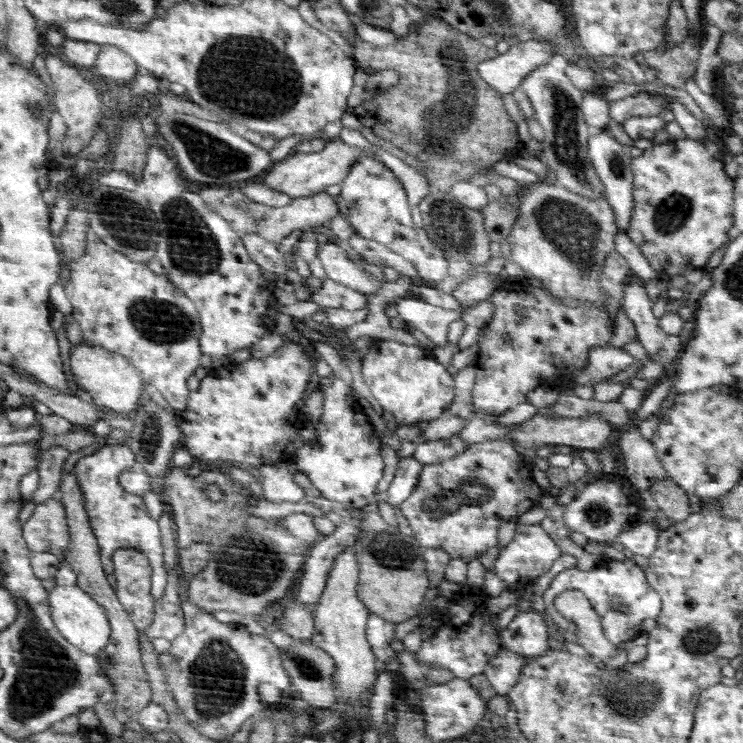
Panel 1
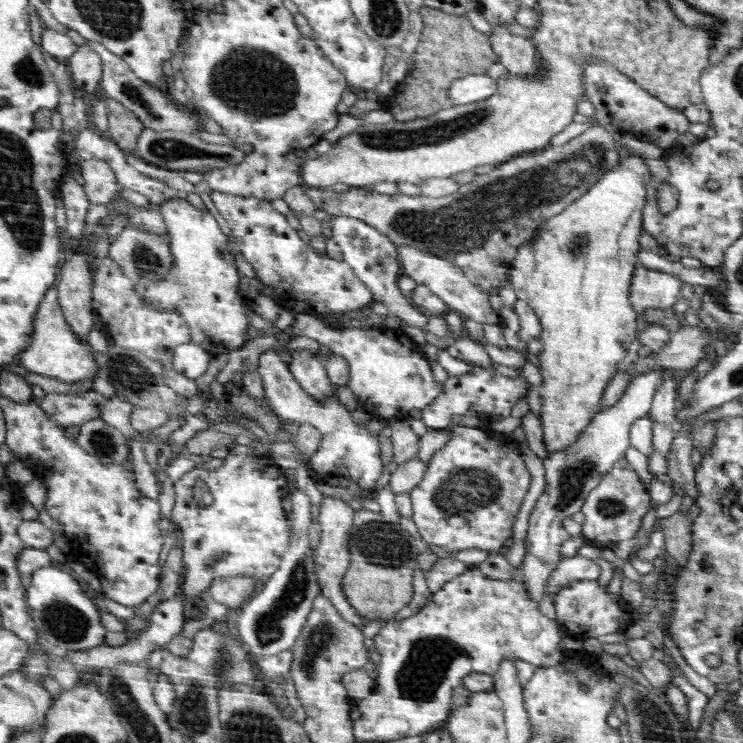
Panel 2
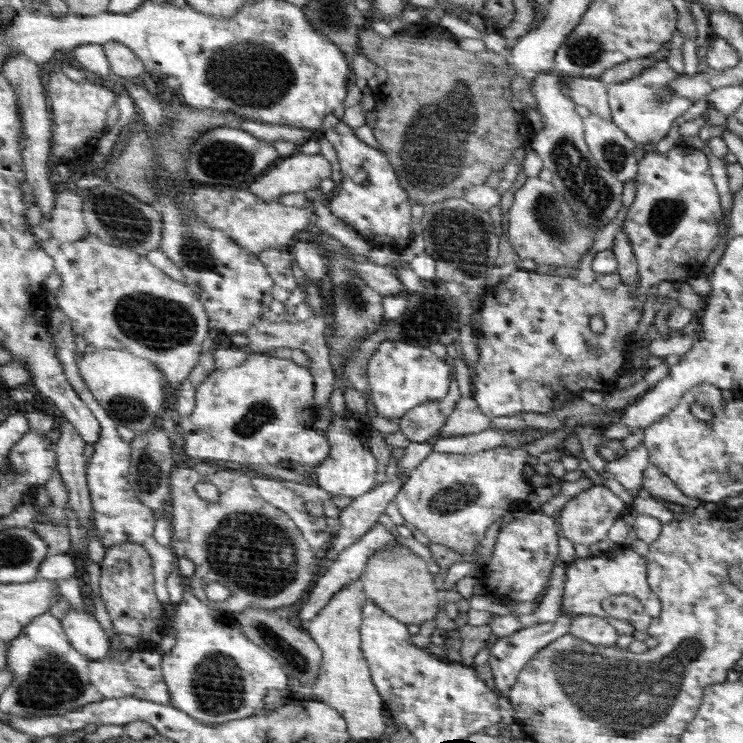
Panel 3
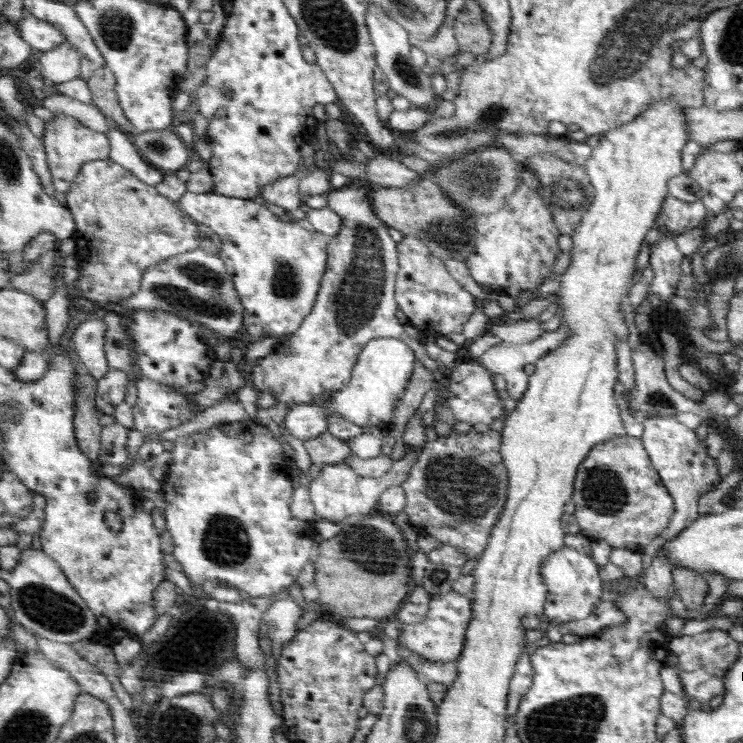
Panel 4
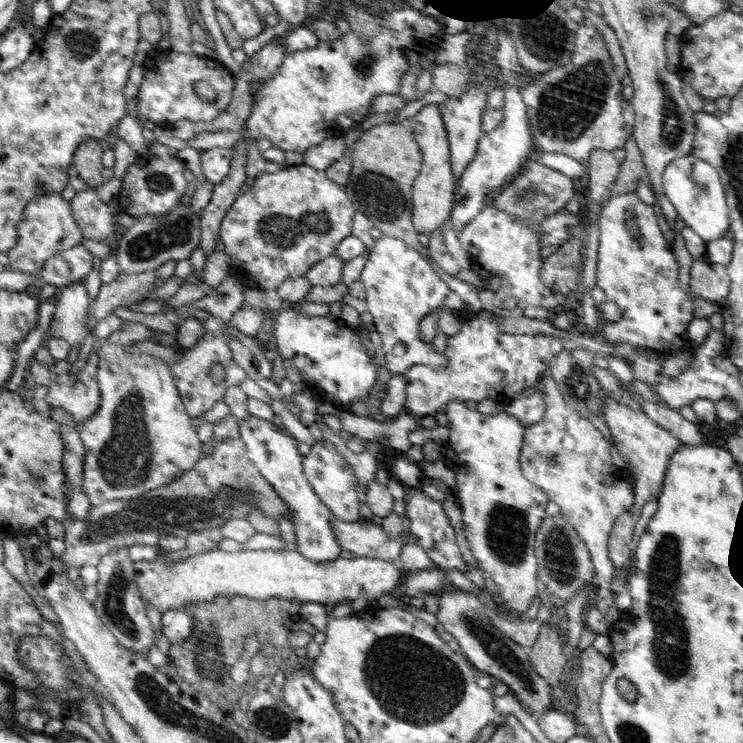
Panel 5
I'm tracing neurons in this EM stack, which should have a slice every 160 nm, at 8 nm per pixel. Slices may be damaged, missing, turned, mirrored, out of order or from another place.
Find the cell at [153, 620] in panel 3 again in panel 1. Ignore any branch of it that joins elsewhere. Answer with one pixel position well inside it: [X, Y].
[134, 573]

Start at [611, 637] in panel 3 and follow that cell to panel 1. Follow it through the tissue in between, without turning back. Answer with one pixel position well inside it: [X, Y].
[589, 630]

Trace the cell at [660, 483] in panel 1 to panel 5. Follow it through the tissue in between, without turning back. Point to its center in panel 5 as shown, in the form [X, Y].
[86, 157]

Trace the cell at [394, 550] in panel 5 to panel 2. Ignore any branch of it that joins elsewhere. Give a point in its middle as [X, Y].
[481, 228]

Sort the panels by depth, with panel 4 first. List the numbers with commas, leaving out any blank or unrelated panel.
4, 2, 5, 1, 3

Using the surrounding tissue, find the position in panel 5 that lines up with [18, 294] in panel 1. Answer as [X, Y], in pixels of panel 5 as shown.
[685, 519]

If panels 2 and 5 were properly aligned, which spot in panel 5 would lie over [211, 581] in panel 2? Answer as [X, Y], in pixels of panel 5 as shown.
[557, 198]

